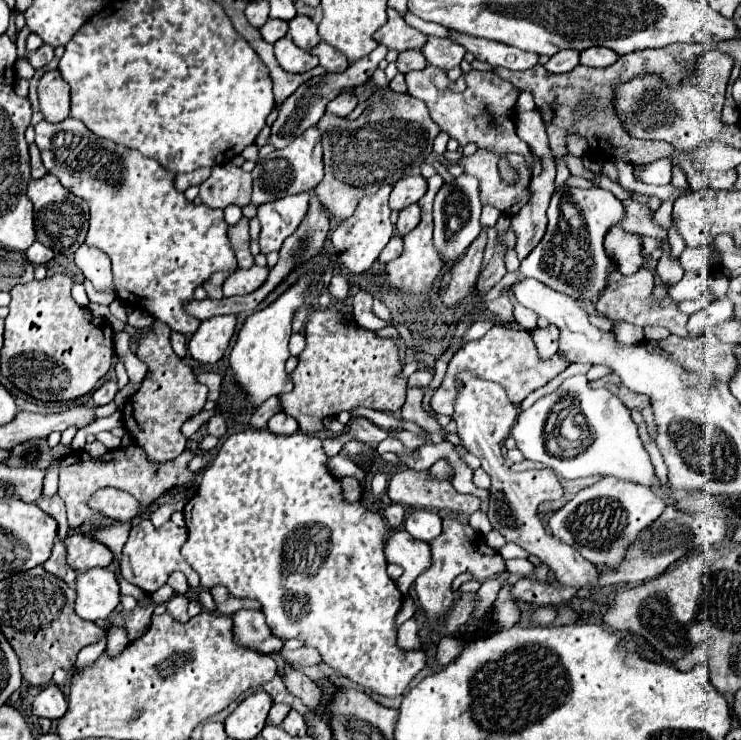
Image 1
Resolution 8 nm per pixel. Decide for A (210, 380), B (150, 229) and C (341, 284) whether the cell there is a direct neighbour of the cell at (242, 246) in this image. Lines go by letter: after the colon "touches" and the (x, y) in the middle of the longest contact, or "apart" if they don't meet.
A: apart
B: touches (231, 247)
C: apart

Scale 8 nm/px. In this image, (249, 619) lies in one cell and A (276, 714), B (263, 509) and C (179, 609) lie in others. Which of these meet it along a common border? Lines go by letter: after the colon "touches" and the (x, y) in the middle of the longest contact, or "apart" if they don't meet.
A: apart
B: touches (269, 627)
C: apart

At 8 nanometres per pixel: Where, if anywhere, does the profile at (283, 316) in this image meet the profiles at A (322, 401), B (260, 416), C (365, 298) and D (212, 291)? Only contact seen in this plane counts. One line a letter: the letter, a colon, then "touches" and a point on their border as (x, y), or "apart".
A: touches (292, 383)
B: touches (266, 399)
C: apart
D: apart

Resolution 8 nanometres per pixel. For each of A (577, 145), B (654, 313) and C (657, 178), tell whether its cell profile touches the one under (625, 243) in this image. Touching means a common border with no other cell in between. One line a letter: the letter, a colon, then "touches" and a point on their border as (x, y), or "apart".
A: apart
B: touches (626, 274)
C: apart

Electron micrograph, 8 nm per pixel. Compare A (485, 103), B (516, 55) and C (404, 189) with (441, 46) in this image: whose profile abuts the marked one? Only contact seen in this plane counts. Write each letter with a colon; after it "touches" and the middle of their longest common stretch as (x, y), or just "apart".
A: touches (437, 66)
B: touches (458, 43)
C: apart

